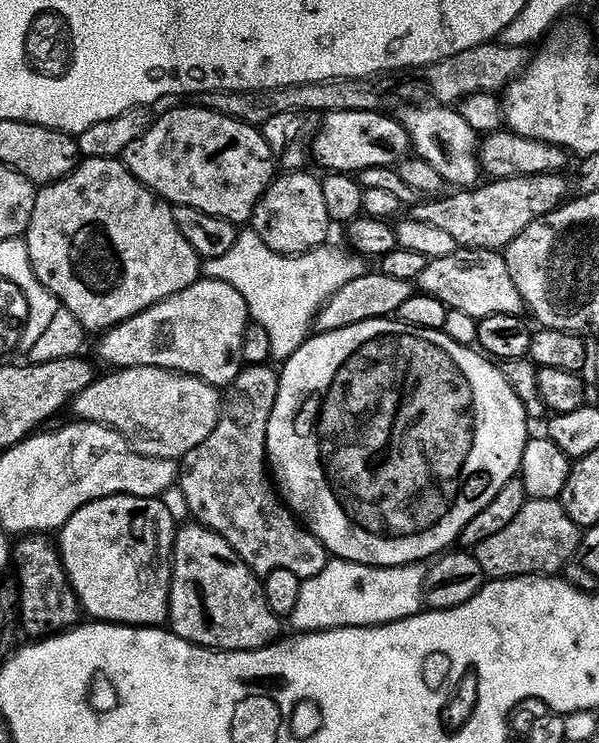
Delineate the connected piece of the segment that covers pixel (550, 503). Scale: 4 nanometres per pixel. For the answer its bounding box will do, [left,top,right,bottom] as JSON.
[474,499,582,580]

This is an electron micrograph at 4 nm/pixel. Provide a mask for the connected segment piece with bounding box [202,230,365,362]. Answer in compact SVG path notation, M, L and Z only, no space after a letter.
M255 230L244 231L237 235L234 246L230 246L230 254L204 260L202 272L209 280L221 280L234 286L234 290L246 298L249 317L255 323L266 326L266 334L270 334L272 360L283 362L310 339L322 306L326 306L329 298L338 294L346 282L354 282L365 257L333 246L315 248L301 256L283 256L270 250Z

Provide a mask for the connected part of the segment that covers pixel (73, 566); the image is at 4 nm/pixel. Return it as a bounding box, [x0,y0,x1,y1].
[58,496,178,628]

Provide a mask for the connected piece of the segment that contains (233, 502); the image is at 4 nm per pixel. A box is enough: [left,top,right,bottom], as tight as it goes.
[178,366,330,581]

